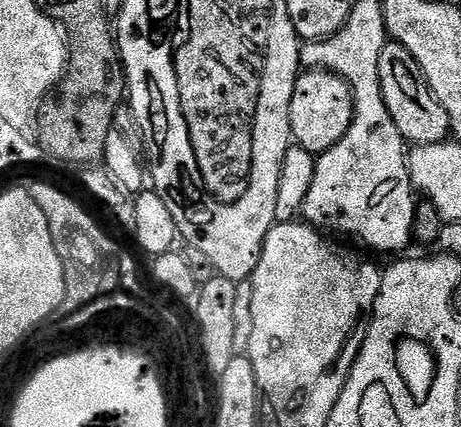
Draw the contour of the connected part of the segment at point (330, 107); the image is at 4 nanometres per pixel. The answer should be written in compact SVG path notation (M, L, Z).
M316 69L298 74L289 110L289 134L296 146L307 149L313 155L322 155L331 149L347 133L353 120L353 94L338 75Z

